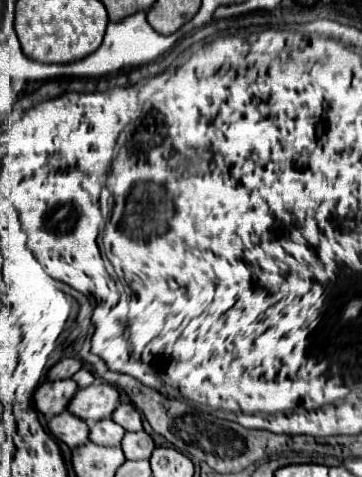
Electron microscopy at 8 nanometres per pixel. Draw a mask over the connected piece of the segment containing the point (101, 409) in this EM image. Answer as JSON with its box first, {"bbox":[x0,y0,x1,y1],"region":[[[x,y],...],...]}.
{"bbox":[67,383,119,421],"region":[[[109,383],[89,385],[75,393],[67,411],[81,417],[83,421],[99,421],[103,417],[111,417],[113,409],[117,407],[119,391]]]}

